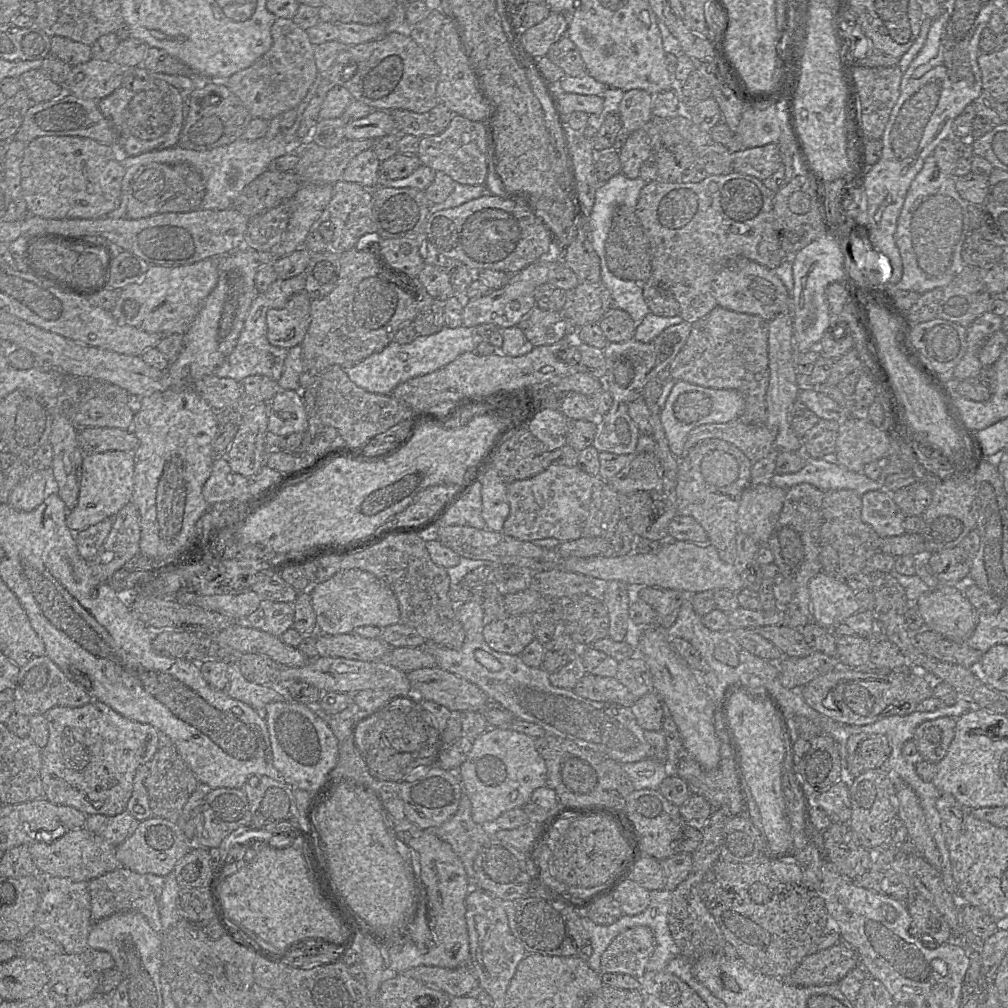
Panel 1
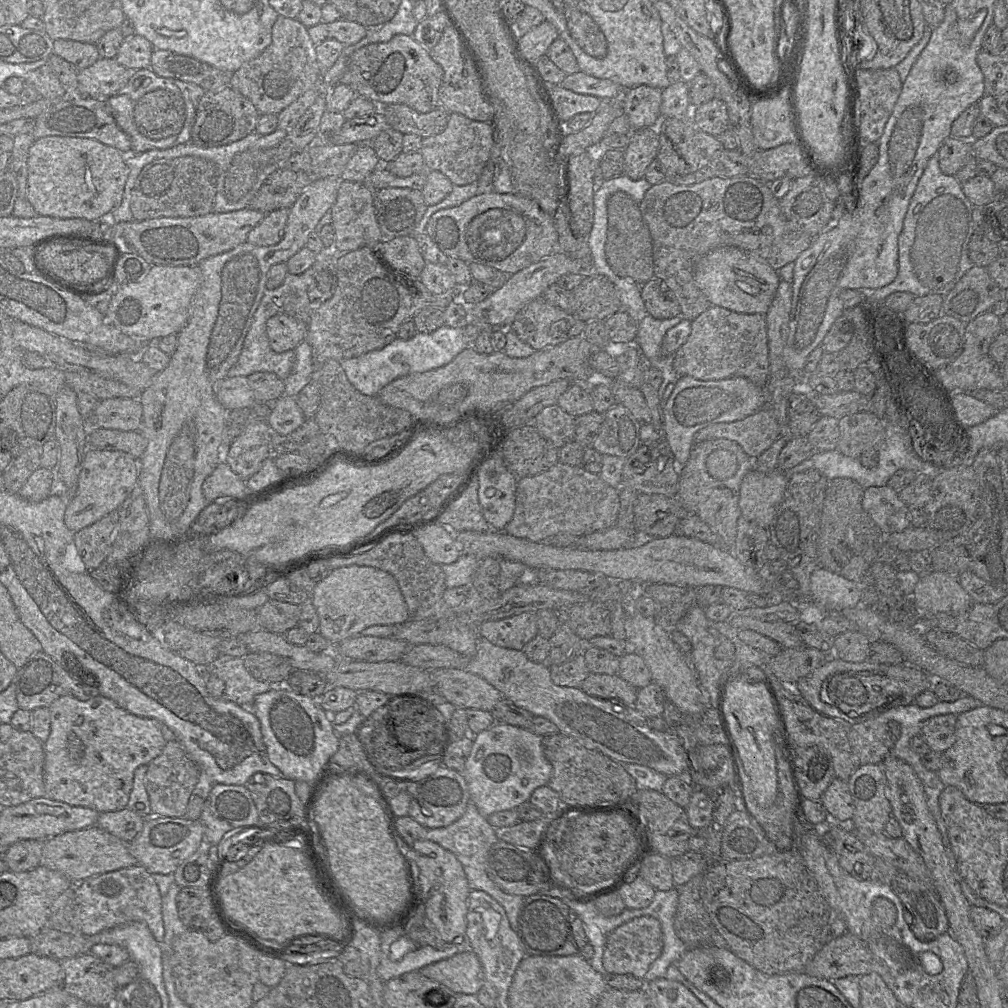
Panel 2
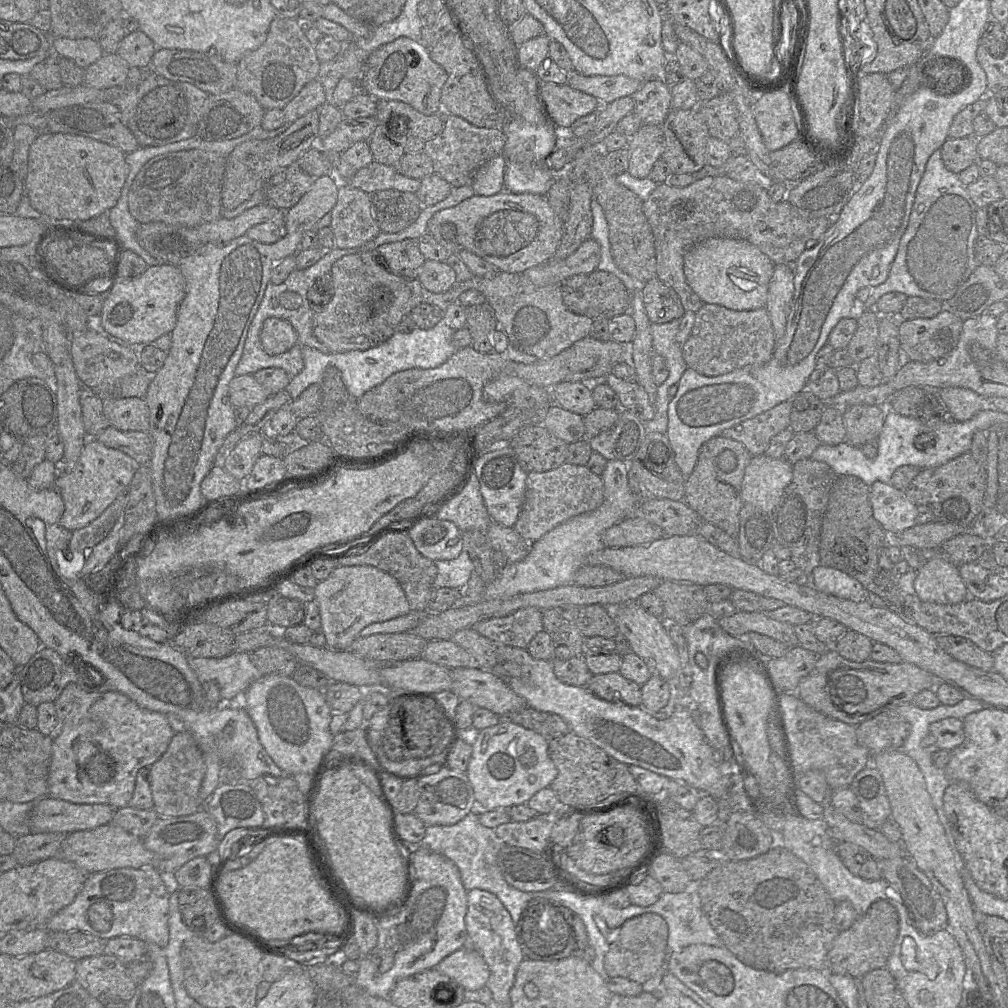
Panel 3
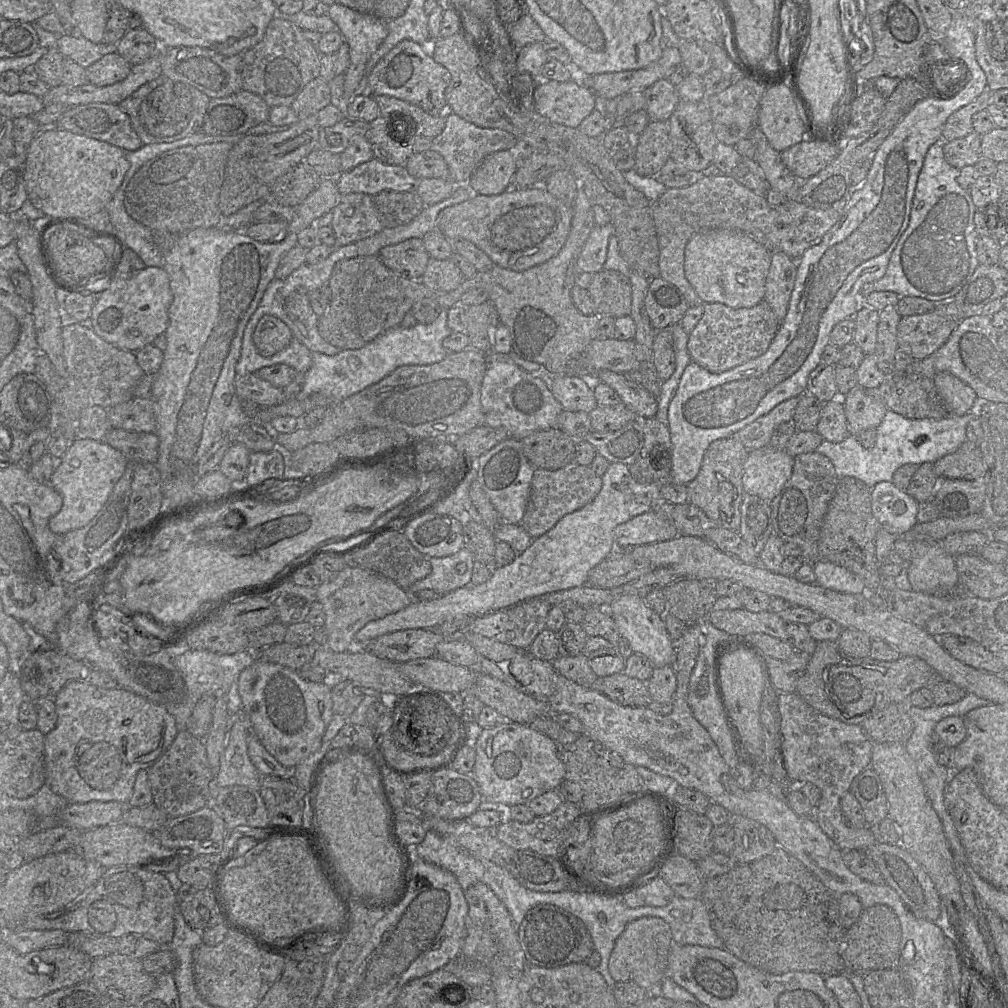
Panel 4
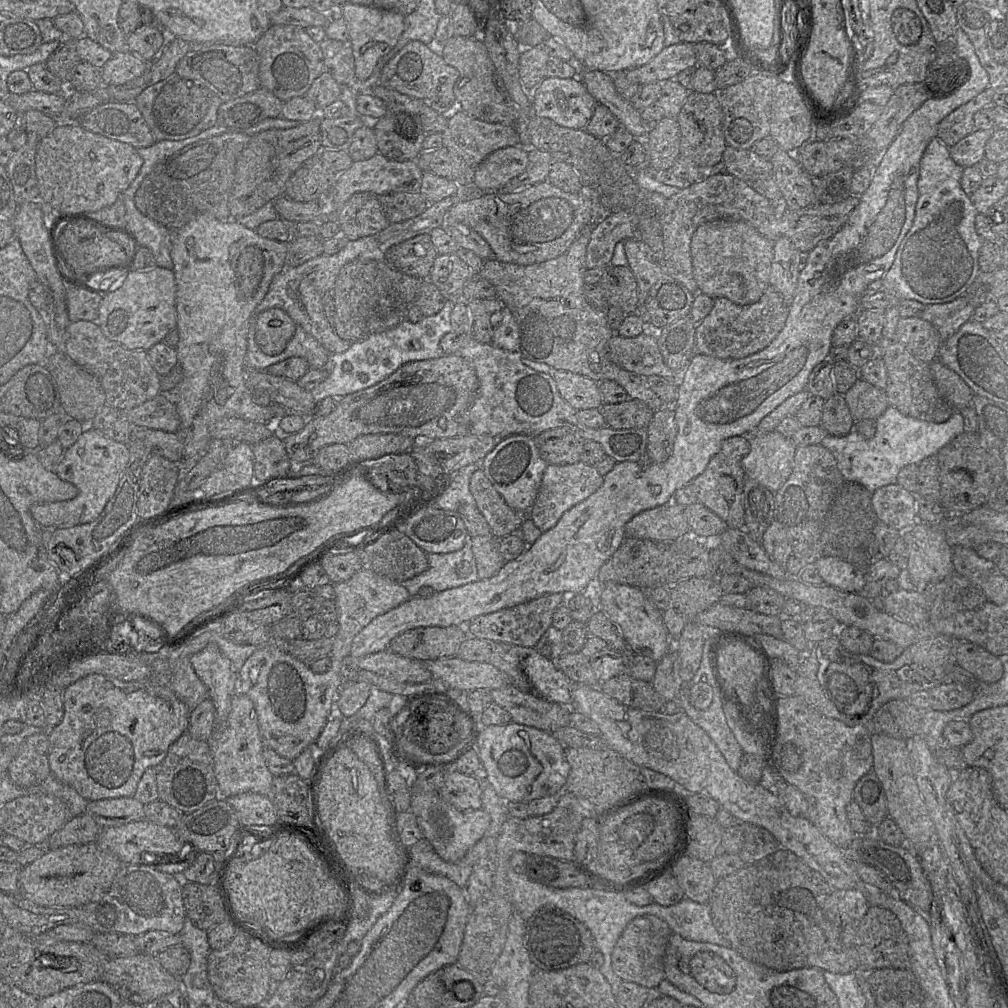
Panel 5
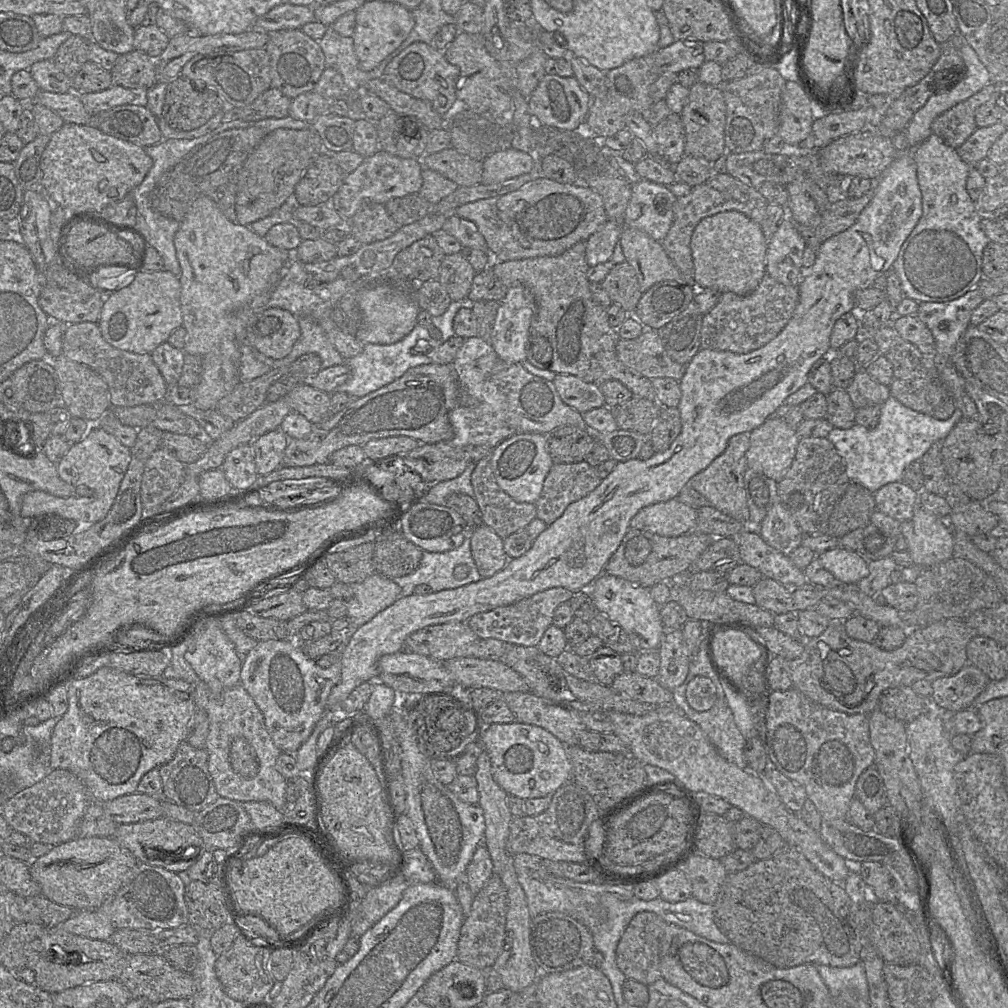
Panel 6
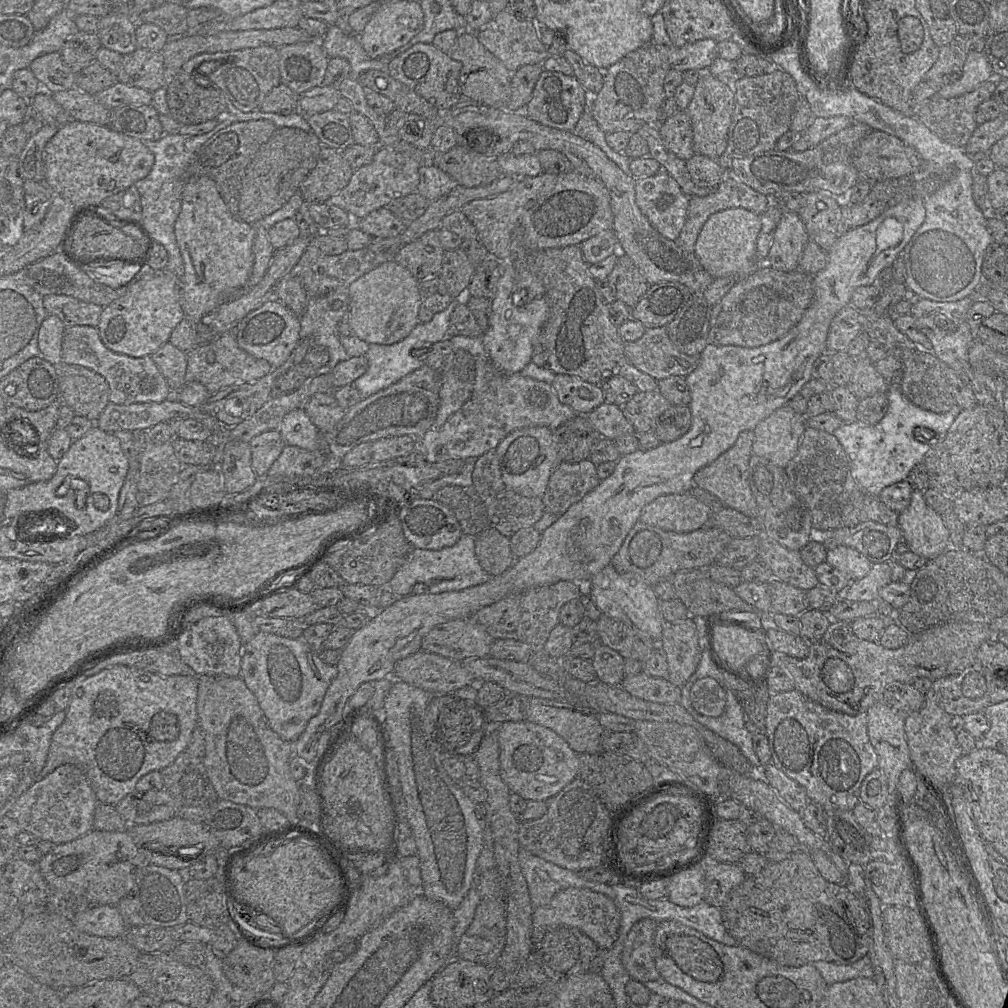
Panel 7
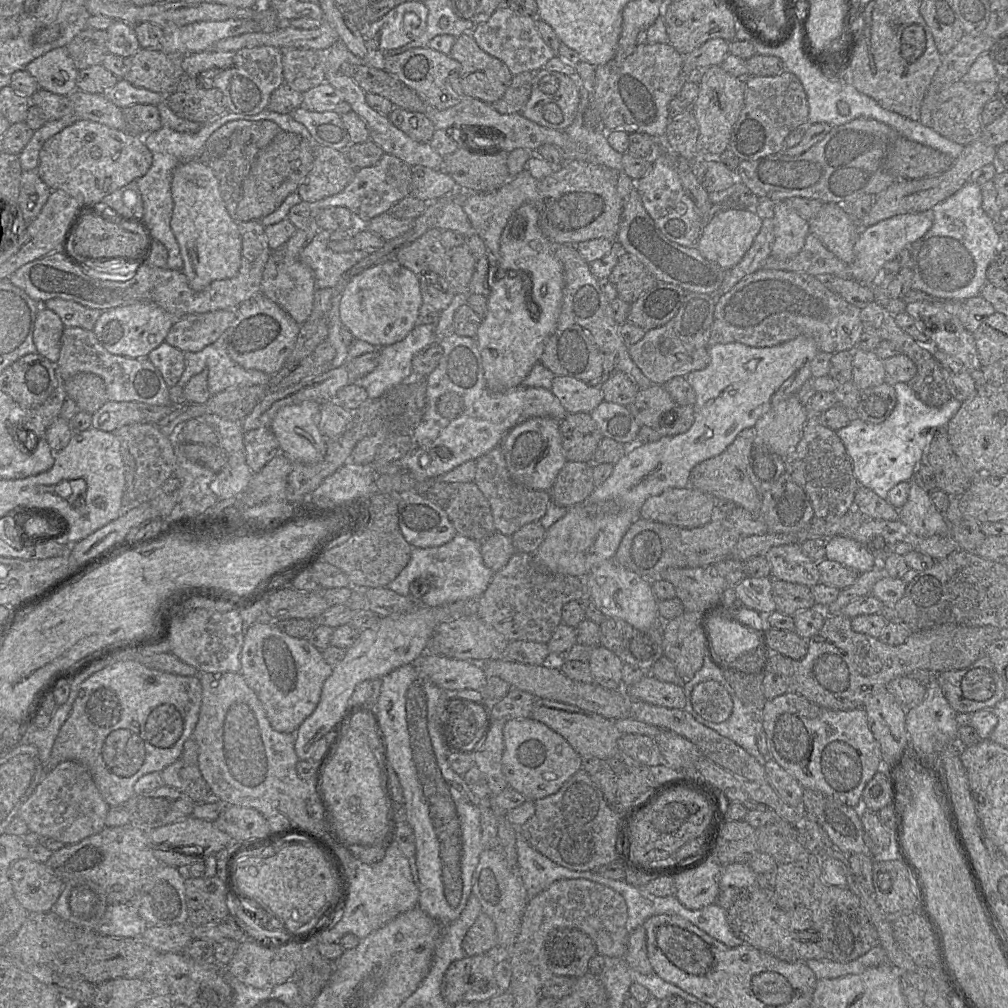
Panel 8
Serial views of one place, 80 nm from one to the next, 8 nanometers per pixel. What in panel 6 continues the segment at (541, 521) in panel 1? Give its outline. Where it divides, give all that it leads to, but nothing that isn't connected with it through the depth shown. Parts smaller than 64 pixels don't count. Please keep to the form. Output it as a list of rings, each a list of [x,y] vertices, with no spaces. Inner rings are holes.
[[[586,461],[553,464],[546,475],[536,506],[536,518],[552,524],[573,502],[585,497],[601,482],[596,467]]]

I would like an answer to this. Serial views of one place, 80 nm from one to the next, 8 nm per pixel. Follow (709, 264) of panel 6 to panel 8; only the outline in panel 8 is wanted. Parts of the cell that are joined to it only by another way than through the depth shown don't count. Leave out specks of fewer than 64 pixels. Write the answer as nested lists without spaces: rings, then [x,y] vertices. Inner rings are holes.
[[[726,208],[702,228],[696,247],[707,260],[728,271],[741,261],[752,246],[762,227],[762,216],[746,208]]]

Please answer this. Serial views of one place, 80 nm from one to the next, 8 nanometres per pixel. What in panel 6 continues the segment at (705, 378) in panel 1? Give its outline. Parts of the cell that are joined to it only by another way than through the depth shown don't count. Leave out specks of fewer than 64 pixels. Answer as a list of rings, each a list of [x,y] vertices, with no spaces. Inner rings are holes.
[[[768,274],[764,275],[758,287],[749,295],[722,293],[717,304],[703,317],[700,335],[701,349],[744,354],[761,348],[786,326],[798,300],[798,286],[781,284]]]

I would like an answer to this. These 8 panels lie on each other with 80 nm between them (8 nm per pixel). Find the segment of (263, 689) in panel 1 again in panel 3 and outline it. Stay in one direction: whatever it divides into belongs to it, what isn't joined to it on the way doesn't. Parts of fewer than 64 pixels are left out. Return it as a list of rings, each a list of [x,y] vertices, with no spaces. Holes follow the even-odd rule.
[[[233,652],[223,658],[187,657],[199,682],[216,682],[223,701],[229,701],[263,675],[251,661],[250,653]]]

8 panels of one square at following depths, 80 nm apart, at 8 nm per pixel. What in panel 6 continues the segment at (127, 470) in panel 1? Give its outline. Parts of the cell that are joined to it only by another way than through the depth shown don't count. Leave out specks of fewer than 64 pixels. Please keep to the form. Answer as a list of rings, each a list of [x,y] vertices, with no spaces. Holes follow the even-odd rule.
[[[91,425],[86,435],[75,444],[71,444],[67,453],[56,464],[59,477],[73,485],[86,486],[90,490],[88,496],[56,497],[44,491],[31,491],[25,494],[21,502],[21,515],[26,519],[37,519],[41,523],[48,523],[50,527],[44,530],[55,530],[56,526],[65,525],[59,519],[75,522],[78,526],[87,526],[104,519],[110,510],[118,493],[120,483],[131,461],[131,449],[124,446],[117,438],[107,433],[97,425]]]

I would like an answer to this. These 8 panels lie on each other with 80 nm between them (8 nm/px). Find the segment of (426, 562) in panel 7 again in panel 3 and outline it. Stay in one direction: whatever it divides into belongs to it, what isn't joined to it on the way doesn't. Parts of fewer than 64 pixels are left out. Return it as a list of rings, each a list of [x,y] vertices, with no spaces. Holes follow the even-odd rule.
[[[462,550],[455,559],[433,562],[437,567],[437,576],[433,583],[433,589],[447,587],[463,590],[474,570],[474,565],[465,550]]]

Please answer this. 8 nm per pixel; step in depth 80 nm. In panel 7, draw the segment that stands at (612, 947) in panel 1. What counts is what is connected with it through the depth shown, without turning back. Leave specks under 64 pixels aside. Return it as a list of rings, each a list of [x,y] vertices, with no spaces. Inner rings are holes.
[[[643,918],[630,929],[621,961],[631,979],[645,983],[660,978],[653,958],[654,936],[658,922]]]

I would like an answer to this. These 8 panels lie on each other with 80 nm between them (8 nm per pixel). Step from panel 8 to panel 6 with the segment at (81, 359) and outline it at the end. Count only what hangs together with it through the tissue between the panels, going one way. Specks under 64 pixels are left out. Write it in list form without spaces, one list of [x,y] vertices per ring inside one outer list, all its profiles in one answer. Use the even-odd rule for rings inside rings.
[[[80,322],[65,326],[62,354],[71,361],[88,366],[103,378],[109,388],[111,407],[160,404],[168,399],[170,388],[151,354],[137,354],[111,346],[103,338],[97,323]]]

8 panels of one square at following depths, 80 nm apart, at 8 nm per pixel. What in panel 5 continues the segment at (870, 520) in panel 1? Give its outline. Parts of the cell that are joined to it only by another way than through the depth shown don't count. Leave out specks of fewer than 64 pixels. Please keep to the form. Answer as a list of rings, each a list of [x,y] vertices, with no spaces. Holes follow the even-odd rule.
[[[896,483],[877,489],[872,507],[879,521],[904,532],[918,522],[917,500],[917,495]]]

